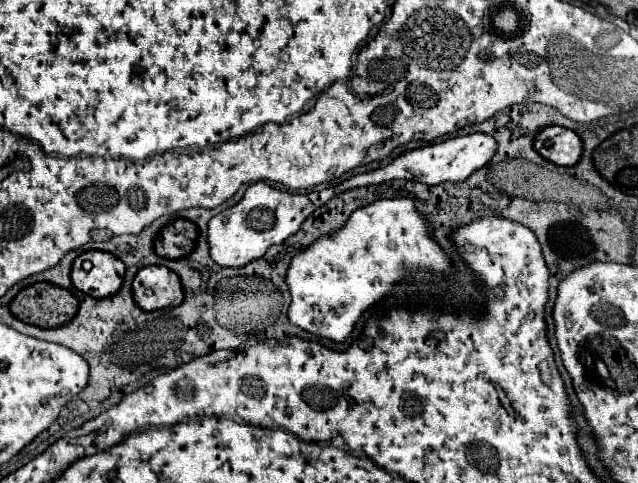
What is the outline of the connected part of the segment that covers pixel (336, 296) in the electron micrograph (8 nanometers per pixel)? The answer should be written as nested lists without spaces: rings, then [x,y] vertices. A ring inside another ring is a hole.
[[[378,199],[366,207],[360,207],[352,213],[348,223],[338,231],[338,235],[318,239],[312,243],[308,251],[298,253],[288,269],[288,287],[292,293],[292,305],[288,311],[288,317],[294,325],[318,335],[332,339],[336,343],[342,343],[356,327],[362,313],[382,301],[388,293],[394,291],[396,283],[404,279],[406,271],[412,269],[426,269],[450,275],[454,267],[450,265],[444,251],[438,247],[436,241],[430,237],[430,225],[428,221],[414,209],[412,199]]]

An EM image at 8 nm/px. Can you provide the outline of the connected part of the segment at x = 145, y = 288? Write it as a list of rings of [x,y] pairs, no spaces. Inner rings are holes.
[[[158,265],[142,267],[132,281],[132,297],[144,311],[166,309],[182,303],[184,291],[174,271]]]

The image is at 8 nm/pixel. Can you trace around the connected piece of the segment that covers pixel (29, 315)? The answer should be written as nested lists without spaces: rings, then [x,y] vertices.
[[[34,283],[22,289],[10,303],[10,311],[16,319],[52,329],[68,323],[76,315],[78,299],[62,287],[50,283]]]

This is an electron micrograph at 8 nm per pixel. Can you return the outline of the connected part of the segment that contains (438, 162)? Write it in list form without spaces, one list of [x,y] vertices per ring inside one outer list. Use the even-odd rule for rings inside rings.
[[[472,133],[472,135],[464,135],[464,137],[454,137],[454,139],[448,139],[442,143],[434,143],[434,145],[406,151],[400,157],[396,157],[392,163],[388,163],[380,169],[366,171],[362,175],[354,175],[354,177],[350,177],[350,181],[344,181],[338,185],[338,193],[344,189],[360,187],[360,185],[378,185],[378,183],[384,183],[390,179],[420,181],[426,185],[440,185],[444,181],[466,181],[474,173],[474,169],[480,169],[480,167],[490,163],[494,151],[496,151],[496,141],[490,135]]]

